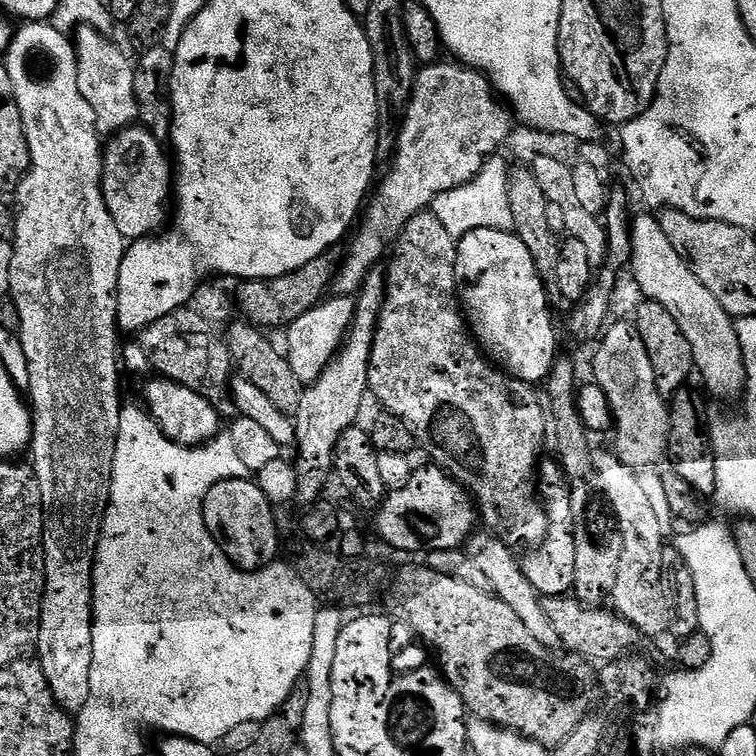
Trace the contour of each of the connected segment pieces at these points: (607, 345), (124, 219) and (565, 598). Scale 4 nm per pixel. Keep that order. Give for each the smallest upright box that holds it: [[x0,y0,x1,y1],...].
[[592,323,669,470],[102,126,174,242],[542,595,642,662]]

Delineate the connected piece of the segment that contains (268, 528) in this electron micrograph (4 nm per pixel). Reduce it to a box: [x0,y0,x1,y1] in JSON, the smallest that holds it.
[204,479,280,572]

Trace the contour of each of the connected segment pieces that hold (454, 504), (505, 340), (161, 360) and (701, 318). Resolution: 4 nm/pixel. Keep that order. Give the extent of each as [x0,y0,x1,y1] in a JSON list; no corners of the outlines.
[[375,466,478,554],[456,231,558,384],[139,306,234,402],[630,216,748,400]]

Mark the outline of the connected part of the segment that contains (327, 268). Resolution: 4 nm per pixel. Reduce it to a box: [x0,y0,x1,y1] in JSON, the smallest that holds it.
[234,247,342,330]

